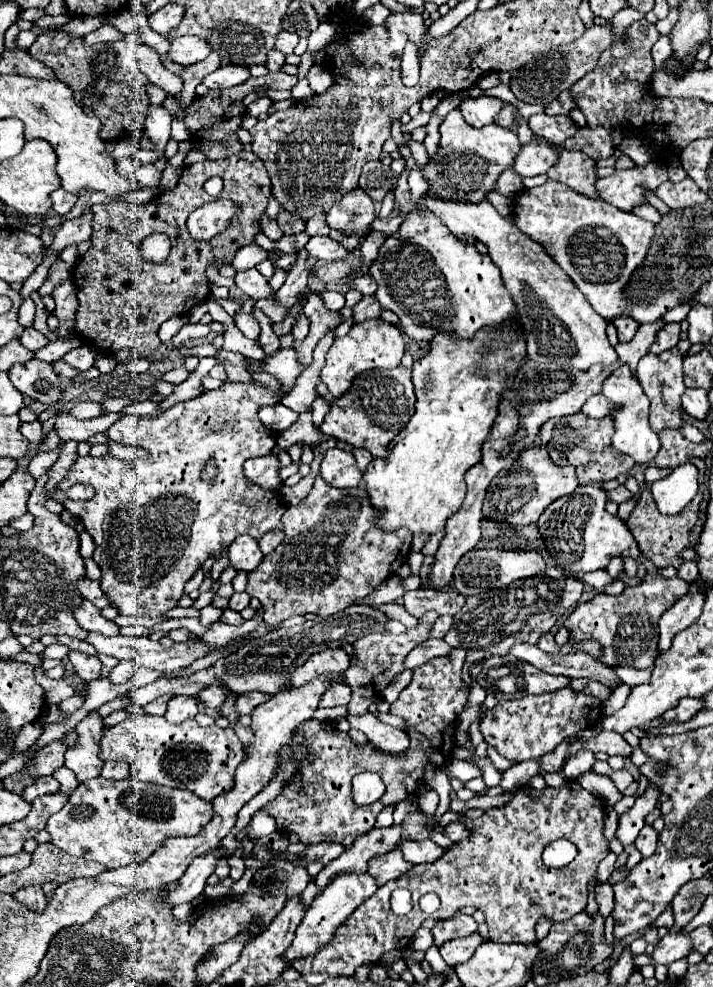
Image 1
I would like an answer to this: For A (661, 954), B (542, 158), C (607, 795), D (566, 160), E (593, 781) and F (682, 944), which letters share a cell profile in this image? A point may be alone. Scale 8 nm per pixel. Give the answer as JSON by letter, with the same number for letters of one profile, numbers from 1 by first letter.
{"A":1,"B":2,"C":3,"D":4,"E":3,"F":1}

